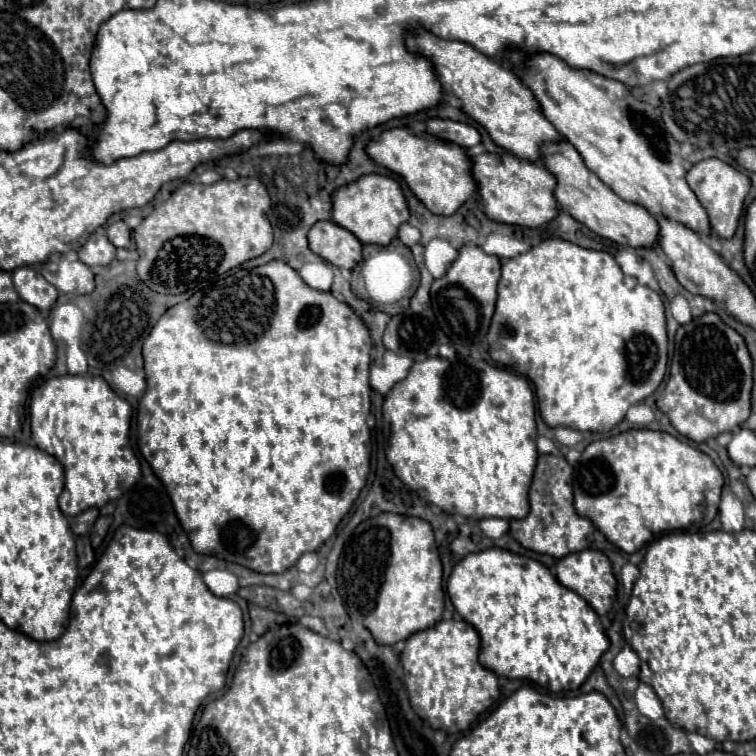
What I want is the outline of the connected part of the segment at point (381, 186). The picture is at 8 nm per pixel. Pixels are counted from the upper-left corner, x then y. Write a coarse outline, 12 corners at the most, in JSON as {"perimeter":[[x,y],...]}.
{"perimeter":[[366,174],[334,192],[332,220],[388,246],[408,204],[398,182]]}

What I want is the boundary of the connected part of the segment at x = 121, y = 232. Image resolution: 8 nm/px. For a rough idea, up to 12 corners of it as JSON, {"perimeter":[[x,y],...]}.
{"perimeter":[[124,220],[110,224],[108,240],[116,248],[128,248],[132,232]]}

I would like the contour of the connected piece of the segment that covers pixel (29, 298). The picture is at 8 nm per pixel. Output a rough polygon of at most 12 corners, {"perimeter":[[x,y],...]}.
{"perimeter":[[32,266],[12,272],[20,298],[38,310],[56,304],[58,290]]}

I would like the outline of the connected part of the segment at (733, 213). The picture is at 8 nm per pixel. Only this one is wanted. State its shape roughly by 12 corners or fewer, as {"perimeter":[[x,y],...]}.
{"perimeter":[[718,158],[686,180],[720,238],[732,238],[748,176]]}

